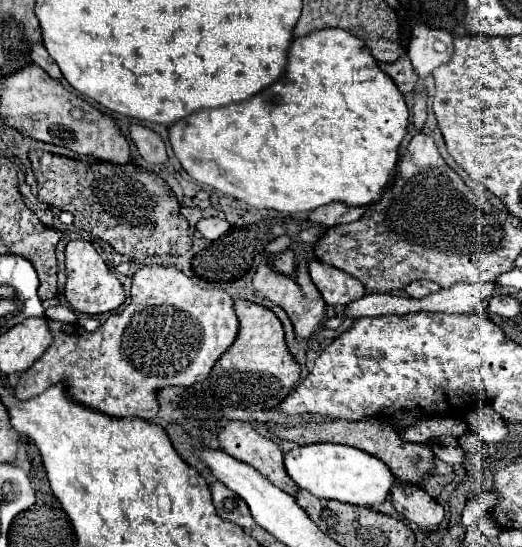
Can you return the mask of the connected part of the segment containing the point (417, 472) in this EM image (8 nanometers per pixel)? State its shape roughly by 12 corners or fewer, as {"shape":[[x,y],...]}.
{"shape":[[377,418],[269,430],[297,444],[333,442],[379,456],[401,482],[435,470],[427,444],[411,444]]}

